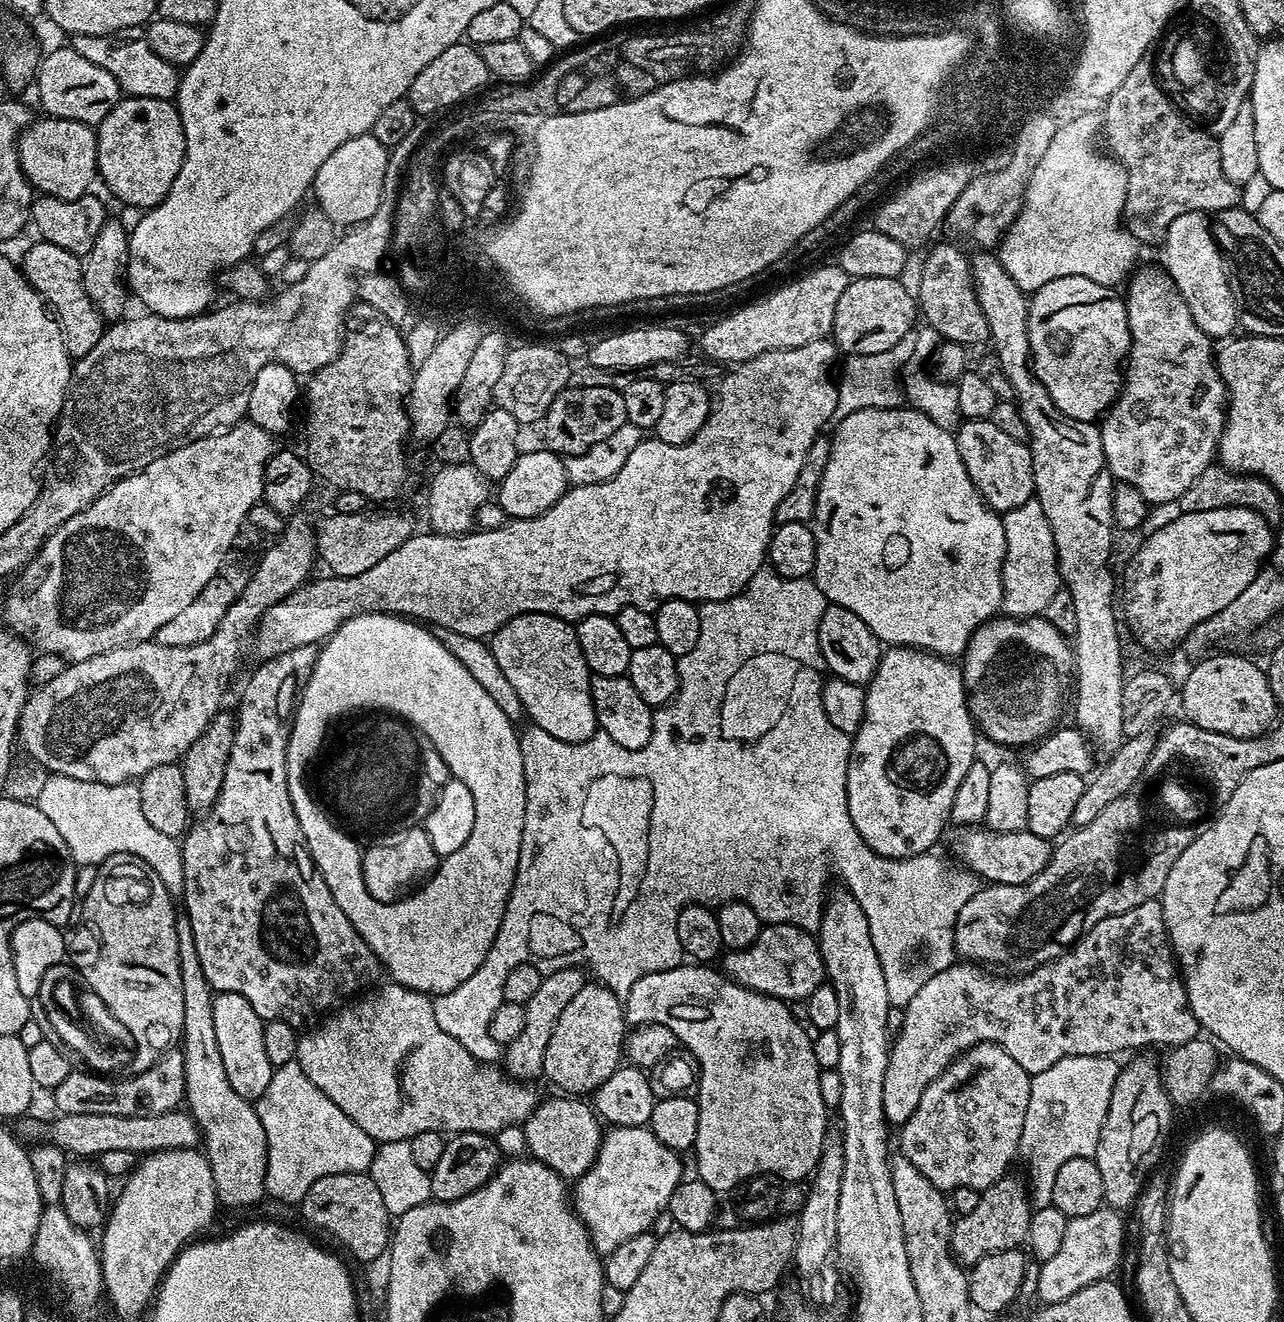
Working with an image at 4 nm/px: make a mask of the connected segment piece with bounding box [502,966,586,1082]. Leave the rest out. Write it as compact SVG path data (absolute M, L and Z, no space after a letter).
M580 966L549 972L541 979L534 998L530 998L526 1005L527 1016L522 1032L507 1044L502 1052L503 1071L513 1080L532 1082L536 1075L539 1077L543 1073L546 1042L550 1042L550 1034L554 1034L554 1026L558 1026L558 1014L566 1010L570 998L574 998L574 994L578 994L578 990L582 990L585 983L586 972Z

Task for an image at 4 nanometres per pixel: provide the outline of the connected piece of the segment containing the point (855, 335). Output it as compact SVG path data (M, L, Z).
M852 278L849 279L846 290L842 290L842 298L838 298L838 308L834 310L831 339L841 353L846 352L849 357L879 354L897 345L905 335L913 331L915 320L918 320L918 300L903 284L903 279L890 278Z

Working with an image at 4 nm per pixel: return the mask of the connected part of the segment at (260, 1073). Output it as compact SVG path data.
M222 992L214 1002L214 1030L218 1033L218 1051L222 1054L222 1066L226 1066L226 1078L230 1078L230 1086L242 1094L242 1098L255 1102L270 1086L274 1067L266 1058L263 1030L265 1021L242 998L242 994Z

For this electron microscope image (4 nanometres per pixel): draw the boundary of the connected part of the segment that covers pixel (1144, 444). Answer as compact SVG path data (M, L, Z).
M1157 266L1157 268L1139 268L1137 267L1131 273L1126 284L1126 289L1128 288L1128 292L1126 291L1128 325L1130 326L1132 344L1128 347L1126 367L1122 372L1122 387L1119 394L1116 395L1116 401L1113 402L1111 408L1104 413L1099 421L1098 427L1102 438L1102 450L1113 481L1134 486L1141 491L1142 496L1148 500L1149 505L1156 506L1156 504L1168 504L1171 500L1172 503L1179 501L1181 494L1198 479L1202 474L1202 470L1206 470L1213 463L1220 447L1220 436L1224 433L1226 389L1224 381L1220 379L1220 372L1216 369L1214 341L1211 336L1206 335L1202 330L1198 330L1198 326L1190 314L1190 306L1186 306L1182 294L1174 286L1174 282L1168 276L1167 271L1160 266Z

